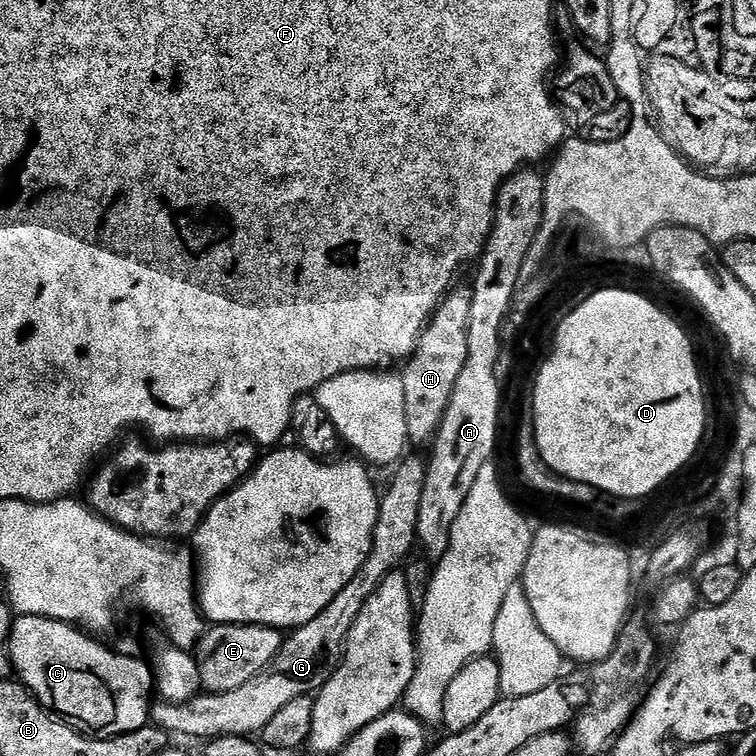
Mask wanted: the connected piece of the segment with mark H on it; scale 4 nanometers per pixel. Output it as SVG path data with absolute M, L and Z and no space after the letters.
M468 286L460 287L453 287L444 297L424 327L412 359L403 365L400 381L406 394L406 434L412 446L428 446L435 440L454 394L454 382L458 382L458 374L462 374L462 366L466 366L472 290Z

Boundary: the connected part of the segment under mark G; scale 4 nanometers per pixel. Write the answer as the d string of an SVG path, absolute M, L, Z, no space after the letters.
M423 455L421 457L410 456L401 459L395 465L394 471L396 473L393 474L392 481L388 484L388 493L383 493L380 496L378 522L374 526L374 538L370 546L370 554L366 558L366 562L362 562L362 570L358 570L358 574L354 574L354 578L350 578L346 587L338 590L334 602L330 602L330 606L326 606L326 610L322 610L322 614L318 614L318 618L310 618L310 622L306 622L301 628L291 629L289 636L292 637L289 640L287 637L281 643L278 654L274 654L271 662L262 670L258 670L258 674L254 674L254 678L250 678L250 682L242 682L242 686L238 686L238 690L201 694L187 704L153 703L150 708L150 720L155 727L169 734L177 732L180 736L193 736L194 739L200 740L199 742L207 742L219 736L247 736L252 738L262 731L287 704L294 702L294 698L312 696L319 692L321 686L332 677L332 669L336 667L340 653L344 651L344 643L350 634L350 626L354 626L355 620L358 619L358 613L361 612L362 606L366 606L370 594L374 594L374 590L378 590L382 580L391 572L397 571L401 567L400 563L411 554L412 548L414 552L417 547L418 509L420 509L422 503L422 486L426 486L428 466Z

